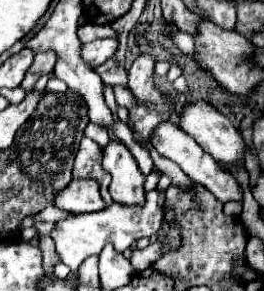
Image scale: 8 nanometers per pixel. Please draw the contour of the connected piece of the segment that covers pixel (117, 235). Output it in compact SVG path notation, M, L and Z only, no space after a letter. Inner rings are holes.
M159 189L146 191L146 201L142 205L122 205L112 203L110 207L96 211L96 213L82 213L68 217L64 221L58 221L50 237L56 243L56 253L60 255L62 263L66 263L72 271L80 267L80 263L92 255L100 255L100 251L110 243L118 253L124 253L130 249L138 239L152 237L162 227L162 213L164 207L164 193Z

